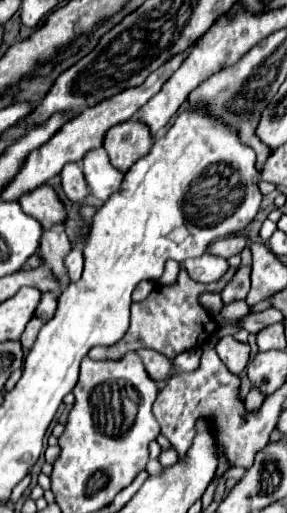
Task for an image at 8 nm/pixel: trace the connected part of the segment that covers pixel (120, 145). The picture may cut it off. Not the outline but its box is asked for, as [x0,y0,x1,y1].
[102,119,152,173]

